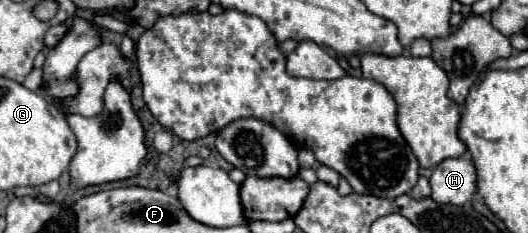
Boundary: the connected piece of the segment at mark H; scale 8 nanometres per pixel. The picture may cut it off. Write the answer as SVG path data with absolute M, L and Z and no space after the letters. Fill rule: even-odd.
M447 158L441 164L437 164L429 178L431 198L439 204L463 206L473 198L477 190L475 182L477 176L471 160Z

